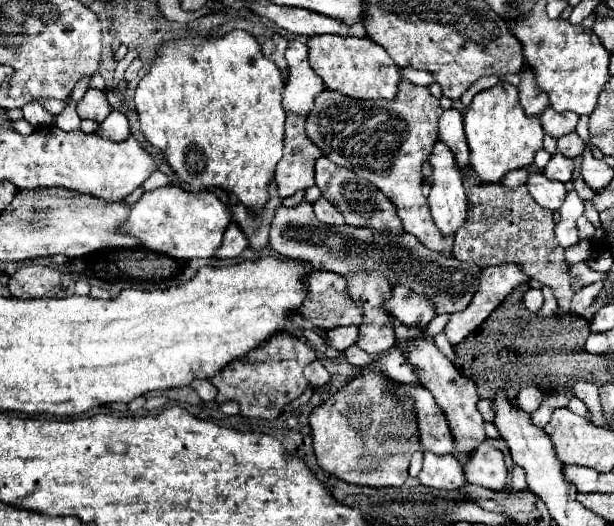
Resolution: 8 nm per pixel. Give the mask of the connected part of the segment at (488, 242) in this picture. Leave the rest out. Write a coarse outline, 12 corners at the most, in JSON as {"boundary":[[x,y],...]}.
{"boundary":[[476,185],[452,255],[518,265],[570,307],[552,211],[526,187]]}

